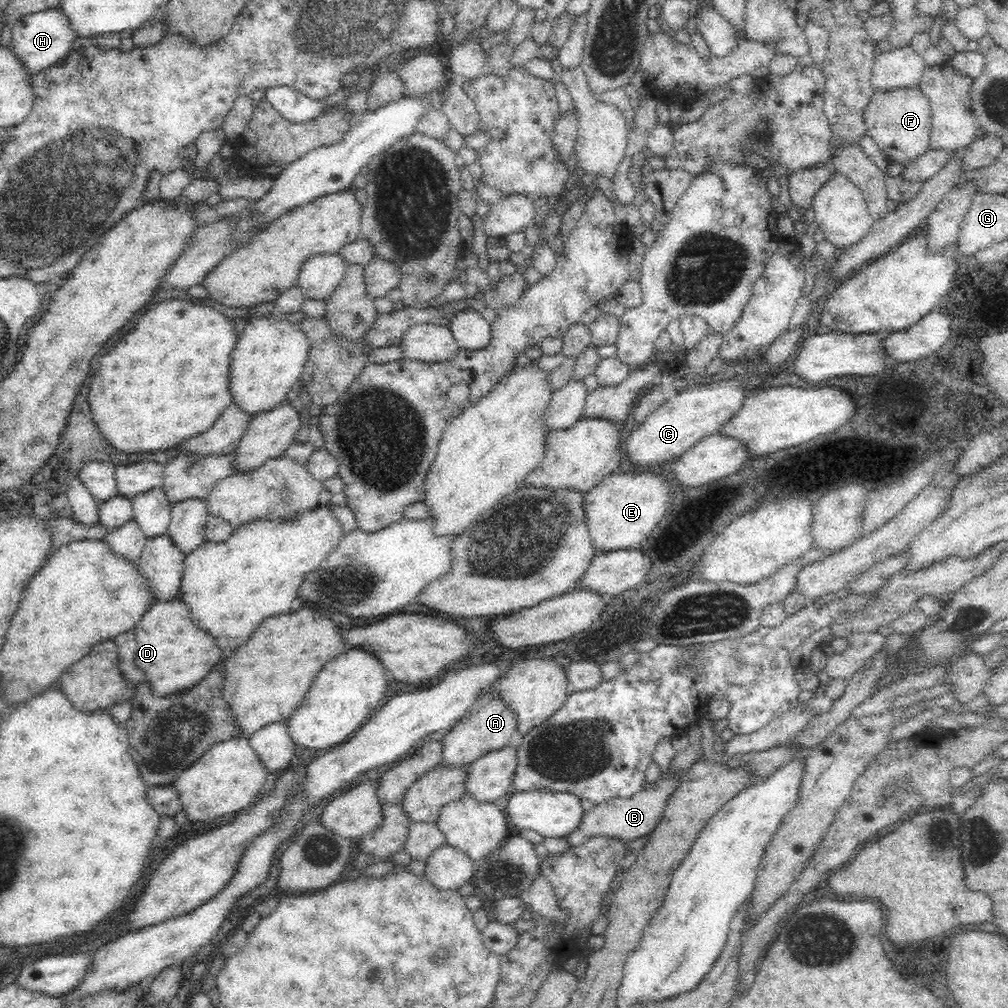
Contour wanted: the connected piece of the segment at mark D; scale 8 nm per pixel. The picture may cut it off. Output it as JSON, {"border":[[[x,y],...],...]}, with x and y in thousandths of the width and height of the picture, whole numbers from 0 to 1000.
{"border":[[[178,594],[152,598],[131,625],[112,634],[117,652],[115,665],[126,685],[134,687],[144,677],[154,692],[167,692],[190,685],[214,663],[222,648],[205,627],[192,621],[188,603]]]}

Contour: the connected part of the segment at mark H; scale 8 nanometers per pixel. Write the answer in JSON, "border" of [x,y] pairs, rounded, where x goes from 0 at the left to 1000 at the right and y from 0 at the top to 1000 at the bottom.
{"border":[[[56,8],[20,17],[20,20],[11,26],[11,32],[12,38],[7,48],[28,74],[36,73],[41,68],[63,60],[63,56],[70,51],[71,42],[75,40],[68,34],[68,30],[65,30],[64,18]]]}

